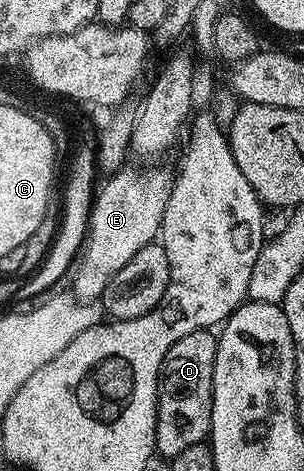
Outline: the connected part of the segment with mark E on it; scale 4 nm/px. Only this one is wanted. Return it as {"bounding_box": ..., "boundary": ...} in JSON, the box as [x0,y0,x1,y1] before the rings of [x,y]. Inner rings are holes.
{"bounding_box":[73,165,174,301],"boundary":[[[154,165],[151,171],[129,171],[123,169],[113,172],[106,184],[97,188],[90,211],[90,222],[87,225],[85,244],[76,263],[78,276],[74,279],[73,294],[83,301],[101,300],[108,281],[144,245],[155,242],[162,230],[164,205],[174,188],[174,175],[164,168]]]}

